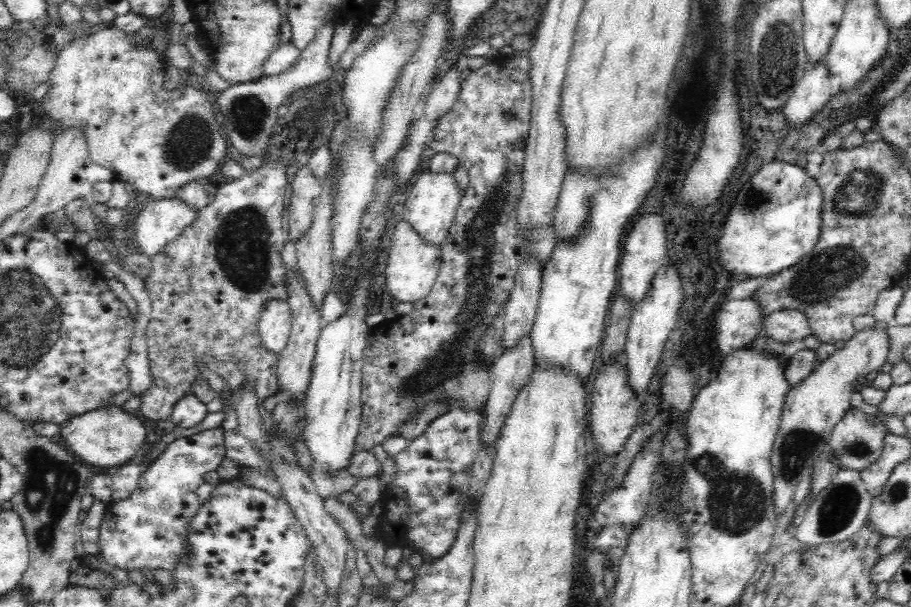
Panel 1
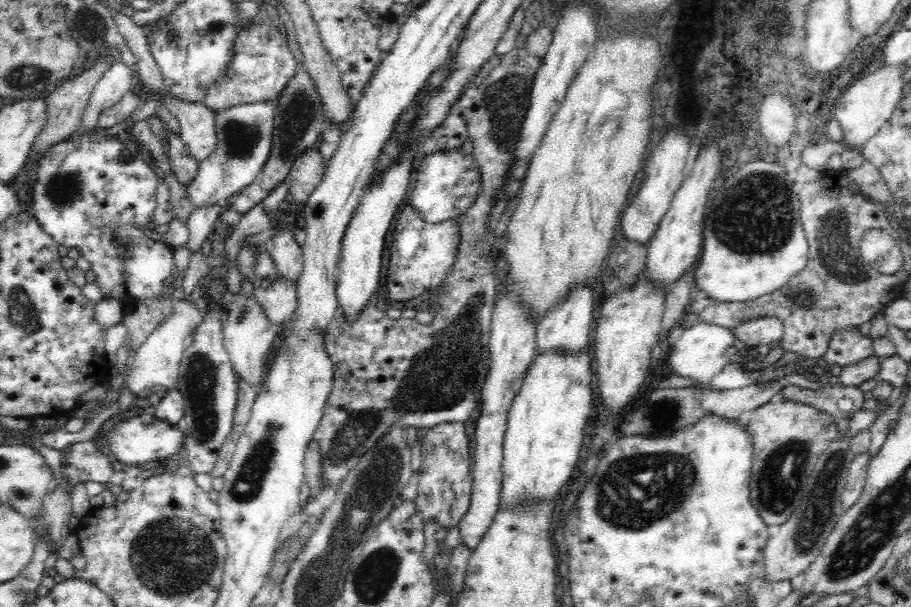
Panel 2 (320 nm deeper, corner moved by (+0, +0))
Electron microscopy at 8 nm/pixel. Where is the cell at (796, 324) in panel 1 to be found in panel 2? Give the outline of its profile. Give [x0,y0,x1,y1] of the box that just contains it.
[731,317,783,347]

